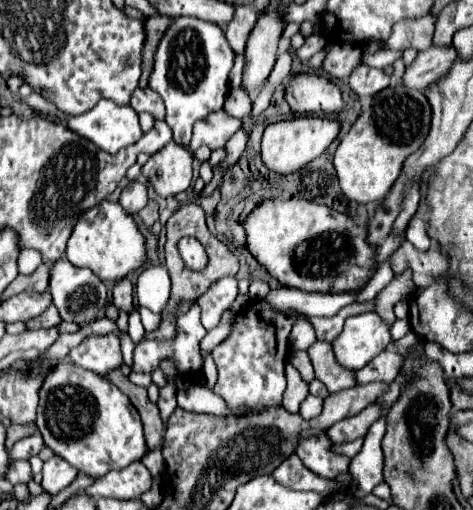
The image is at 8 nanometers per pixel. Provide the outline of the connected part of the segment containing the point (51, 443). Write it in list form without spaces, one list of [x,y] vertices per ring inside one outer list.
[[[58,364],[40,388],[36,426],[44,444],[78,472],[100,478],[110,470],[122,470],[146,454],[140,414],[112,382],[76,364]]]

